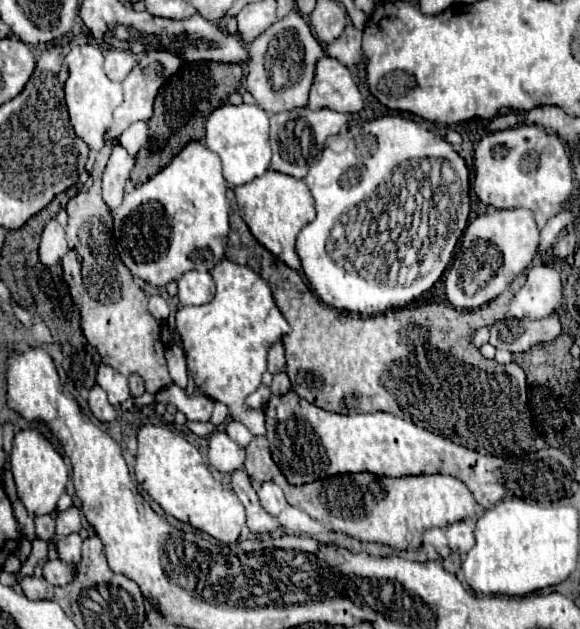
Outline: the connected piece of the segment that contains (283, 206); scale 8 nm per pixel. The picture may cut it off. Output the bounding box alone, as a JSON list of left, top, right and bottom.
[233,169,315,271]

